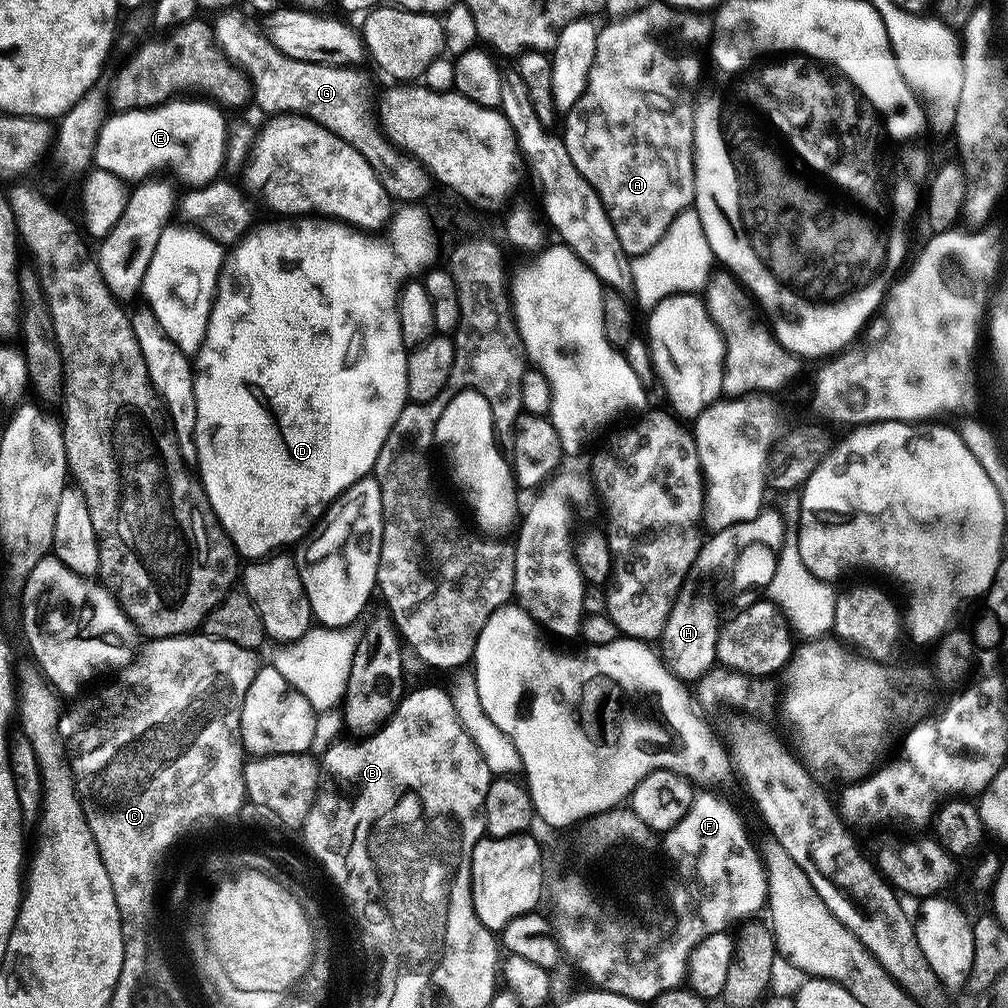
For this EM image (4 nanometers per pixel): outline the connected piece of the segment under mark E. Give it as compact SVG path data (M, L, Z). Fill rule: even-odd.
M173 98L157 108L139 108L133 112L117 112L105 119L96 138L95 167L110 170L110 174L125 182L139 182L151 177L158 168L173 168L177 181L185 180L188 186L203 186L221 175L227 146L229 121L215 103L204 98Z

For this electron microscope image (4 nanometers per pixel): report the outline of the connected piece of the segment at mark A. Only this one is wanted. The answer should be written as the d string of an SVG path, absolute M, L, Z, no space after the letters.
M650 2L642 10L638 10L634 14L629 16L622 16L619 18L611 19L608 25L601 27L596 34L596 49L594 50L594 62L590 66L590 74L586 78L586 90L582 90L582 98L578 98L578 102L574 102L574 106L569 112L563 117L564 120L564 132L562 131L562 139L566 150L570 150L570 159L574 162L574 166L578 168L578 174L582 176L590 184L593 190L596 191L598 198L604 203L604 207L608 210L608 217L610 222L614 226L614 234L618 234L618 242L622 242L622 250L630 258L635 258L646 254L654 246L654 242L658 242L658 238L662 238L662 234L666 234L666 230L670 230L670 222L674 222L674 218L687 208L693 207L694 201L696 199L696 155L692 152L694 150L694 118L696 117L696 101L698 99L698 91L696 92L696 87L700 84L700 71L704 68L704 60L706 53L709 51L712 42L712 30L714 27L713 21L711 19L707 20L707 15L701 14L699 12L690 12L687 10L679 10L677 8L671 8L666 2Z

